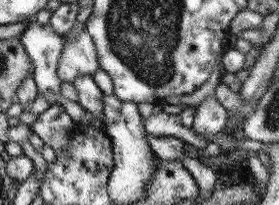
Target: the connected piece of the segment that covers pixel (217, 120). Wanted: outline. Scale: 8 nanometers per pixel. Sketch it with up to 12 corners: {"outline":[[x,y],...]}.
{"outline":[[210,96],[196,108],[192,131],[206,141],[222,132],[227,110]]}

